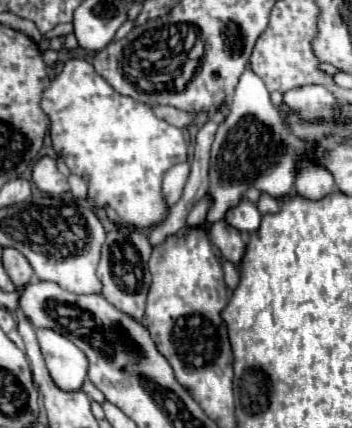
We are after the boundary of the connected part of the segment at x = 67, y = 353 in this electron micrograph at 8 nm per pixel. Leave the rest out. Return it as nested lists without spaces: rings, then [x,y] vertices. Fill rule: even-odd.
[[[38,329],[36,335],[52,381],[64,391],[78,391],[86,379],[86,355],[60,333]]]

